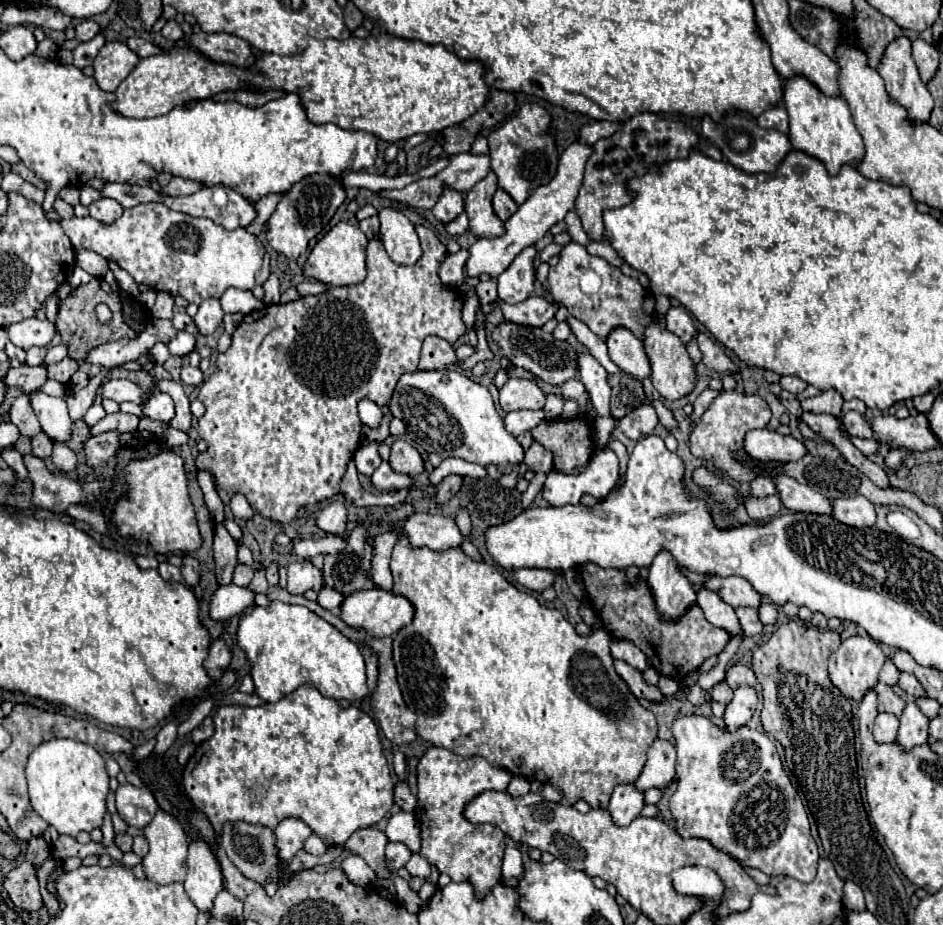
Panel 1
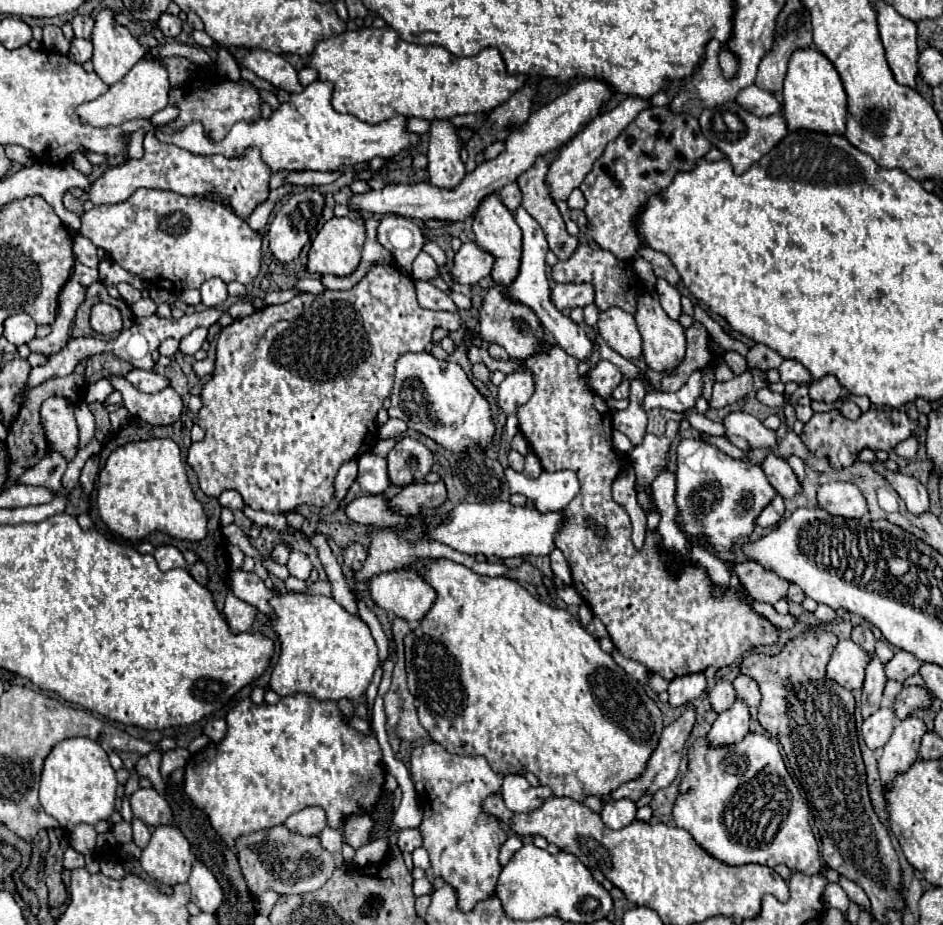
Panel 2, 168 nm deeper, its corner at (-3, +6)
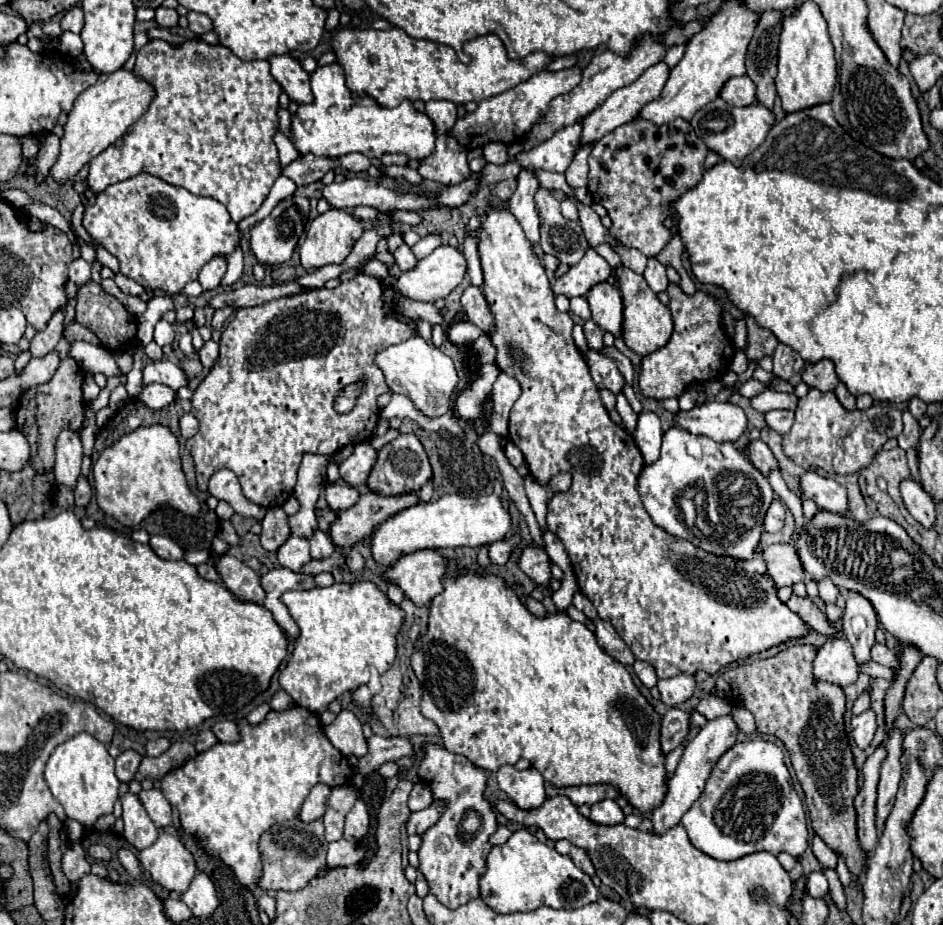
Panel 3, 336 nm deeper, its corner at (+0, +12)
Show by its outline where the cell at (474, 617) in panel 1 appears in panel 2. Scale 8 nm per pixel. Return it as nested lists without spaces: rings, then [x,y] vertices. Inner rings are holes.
[[[433,560],[421,570],[421,576],[431,584],[431,588],[437,592],[437,600],[433,602],[427,616],[421,618],[419,626],[413,630],[413,640],[427,640],[427,642],[413,642],[405,638],[405,664],[407,664],[407,684],[411,694],[417,698],[417,712],[421,726],[429,732],[429,736],[443,744],[453,754],[465,754],[465,756],[485,756],[493,772],[507,776],[507,774],[525,774],[533,772],[541,784],[549,786],[555,796],[571,798],[577,802],[583,802],[587,796],[599,796],[605,800],[613,790],[617,790],[621,784],[639,778],[645,770],[645,764],[649,756],[653,754],[661,730],[661,710],[657,704],[645,694],[645,688],[641,682],[633,680],[613,658],[611,654],[605,654],[599,646],[599,640],[593,638],[581,624],[575,620],[567,610],[551,608],[549,604],[533,598],[529,590],[525,590],[517,580],[511,578],[491,578],[475,574],[473,570],[451,562],[451,560]]]

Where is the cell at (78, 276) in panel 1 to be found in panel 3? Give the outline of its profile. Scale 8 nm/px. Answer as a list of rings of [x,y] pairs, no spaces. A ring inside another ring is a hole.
[[[78,258],[78,260],[74,260],[72,264],[70,264],[70,280],[76,284],[76,286],[84,286],[88,280],[90,280],[90,270],[92,270],[92,266],[86,262],[86,260],[82,260],[82,258]]]

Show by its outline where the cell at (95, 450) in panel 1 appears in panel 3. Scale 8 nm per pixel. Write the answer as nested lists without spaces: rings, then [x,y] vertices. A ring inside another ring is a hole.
[[[80,476],[80,480],[78,480],[74,496],[76,496],[76,506],[88,506],[88,502],[92,498],[92,486],[88,484],[88,480],[84,476]]]

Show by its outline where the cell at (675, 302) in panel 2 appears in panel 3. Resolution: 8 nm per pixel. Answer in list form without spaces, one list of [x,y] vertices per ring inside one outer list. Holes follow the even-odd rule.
[[[648,258],[648,266],[644,270],[644,278],[646,278],[648,286],[654,292],[664,292],[666,286],[668,286],[668,278],[666,278],[664,264],[660,264],[658,258]]]

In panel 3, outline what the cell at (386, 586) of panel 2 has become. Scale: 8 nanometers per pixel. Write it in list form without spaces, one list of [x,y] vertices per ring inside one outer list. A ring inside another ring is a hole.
[[[418,550],[400,558],[384,578],[396,582],[416,606],[426,606],[442,592],[446,572],[448,560],[438,550]]]

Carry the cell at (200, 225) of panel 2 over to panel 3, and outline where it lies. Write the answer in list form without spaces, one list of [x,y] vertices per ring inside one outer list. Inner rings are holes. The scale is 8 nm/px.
[[[138,174],[124,182],[108,186],[104,192],[98,194],[96,202],[84,210],[82,226],[90,234],[94,244],[100,244],[106,248],[112,256],[118,258],[120,272],[126,278],[132,278],[146,290],[162,290],[170,296],[180,294],[182,288],[198,278],[200,268],[212,258],[212,256],[228,256],[234,252],[234,244],[240,242],[240,234],[236,230],[236,222],[228,216],[228,210],[224,204],[220,204],[216,198],[196,196],[184,188],[172,186],[152,174]]]

